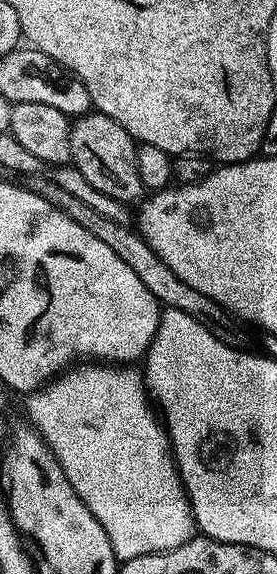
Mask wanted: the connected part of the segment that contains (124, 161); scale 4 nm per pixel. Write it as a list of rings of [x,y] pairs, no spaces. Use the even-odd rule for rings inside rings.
[[[91,110],[73,121],[70,134],[72,165],[84,174],[96,190],[129,206],[134,204],[133,200],[143,199],[140,170],[136,166],[138,144],[128,130],[120,126],[120,122],[108,118],[103,112]]]

